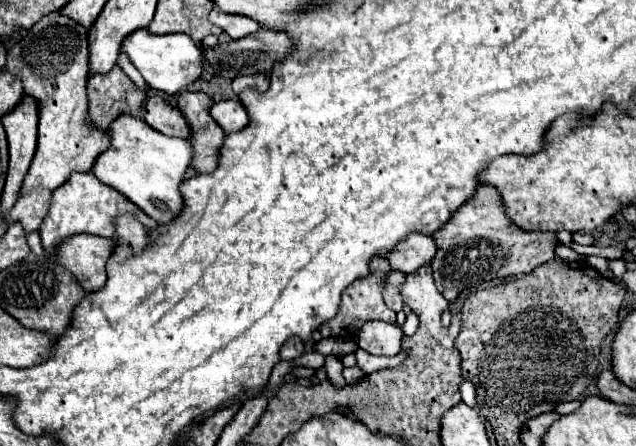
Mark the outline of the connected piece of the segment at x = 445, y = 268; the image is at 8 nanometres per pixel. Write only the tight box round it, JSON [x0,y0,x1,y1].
[432,186,556,302]

